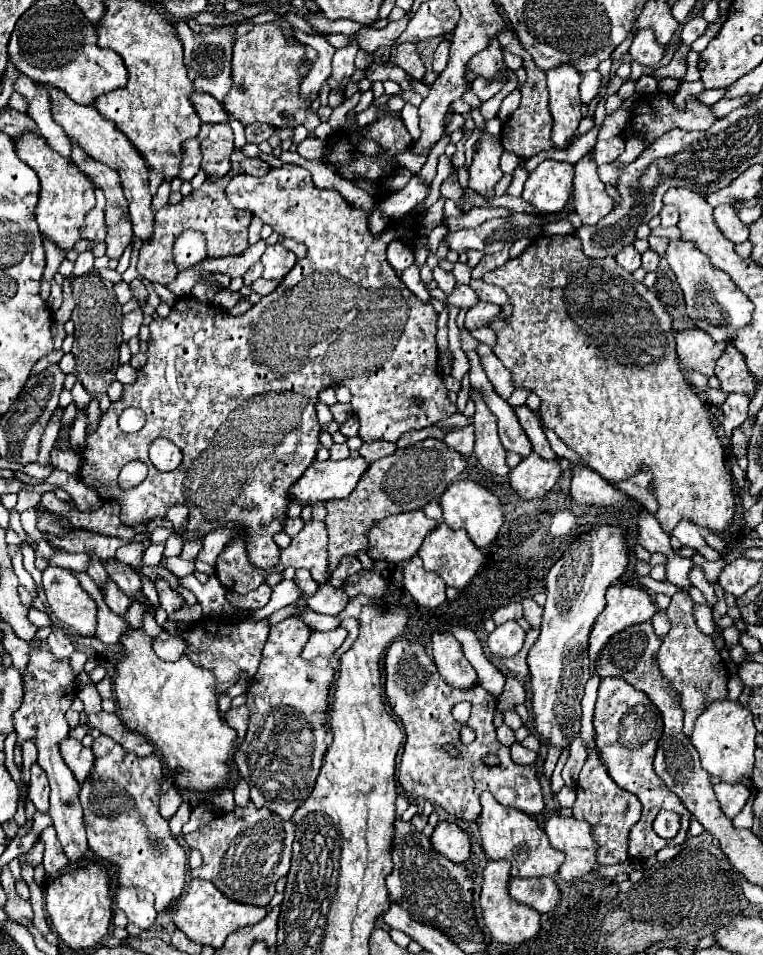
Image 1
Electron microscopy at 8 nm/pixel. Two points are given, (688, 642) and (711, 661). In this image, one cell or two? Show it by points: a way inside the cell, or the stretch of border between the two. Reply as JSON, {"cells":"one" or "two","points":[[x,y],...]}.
{"cells":"one","points":[[708,652]]}

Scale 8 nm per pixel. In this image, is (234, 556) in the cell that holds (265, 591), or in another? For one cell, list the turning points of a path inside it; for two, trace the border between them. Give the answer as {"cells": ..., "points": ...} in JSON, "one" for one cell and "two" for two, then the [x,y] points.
{"cells":"two","points":[[226,591],[233,591],[237,592],[237,594],[247,595],[249,592],[256,590],[261,584],[264,583]]}

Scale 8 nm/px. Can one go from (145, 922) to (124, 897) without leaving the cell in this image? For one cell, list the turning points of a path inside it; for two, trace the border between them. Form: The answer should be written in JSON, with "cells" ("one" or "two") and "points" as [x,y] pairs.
{"cells":"one","points":[[135,906]]}

